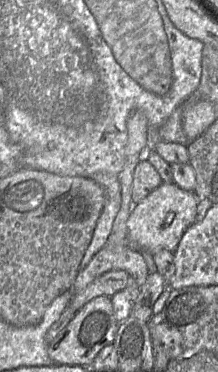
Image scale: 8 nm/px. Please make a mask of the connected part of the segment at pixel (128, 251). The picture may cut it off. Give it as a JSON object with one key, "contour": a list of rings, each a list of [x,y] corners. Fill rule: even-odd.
{"contour":[[[129,245],[104,246],[93,256],[89,264],[78,272],[69,291],[75,296],[97,277],[111,270],[126,271],[139,287],[145,283],[149,275],[145,258],[139,249]]]}

